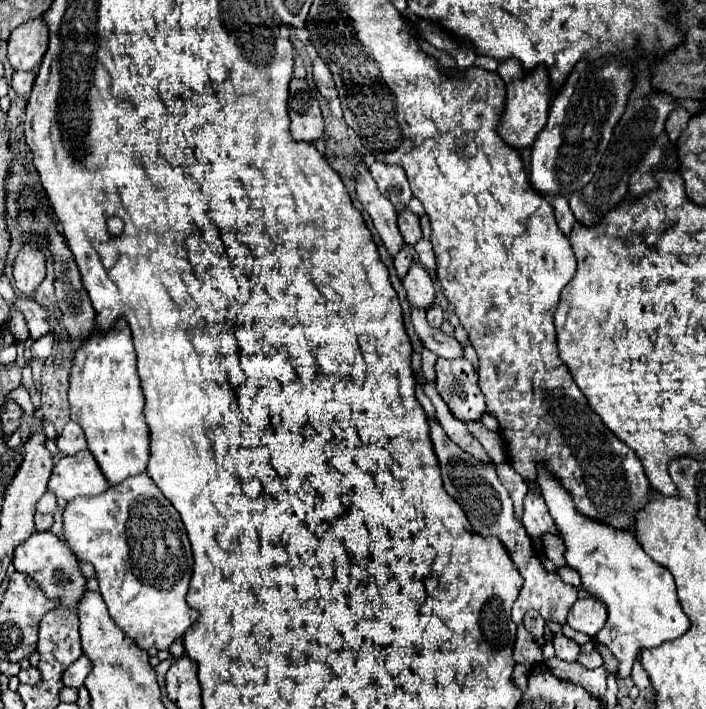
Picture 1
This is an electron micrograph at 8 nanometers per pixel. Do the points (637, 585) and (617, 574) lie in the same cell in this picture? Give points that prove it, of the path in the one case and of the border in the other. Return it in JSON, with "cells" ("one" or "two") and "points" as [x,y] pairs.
{"cells":"one","points":[[627,580]]}

